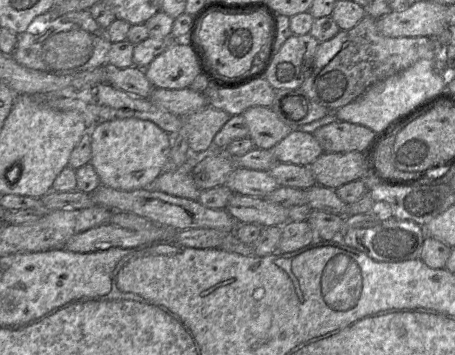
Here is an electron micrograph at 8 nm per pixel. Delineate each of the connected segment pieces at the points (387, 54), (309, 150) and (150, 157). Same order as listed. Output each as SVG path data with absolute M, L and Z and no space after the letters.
M366 14L353 28L340 30L333 38L319 43L313 67L300 89L312 101L336 111L374 83L409 68L422 58L436 58L437 55L434 38L384 36L377 29L377 19Z
M292 130L270 151L277 162L309 166L324 153L312 133Z
M138 118L110 120L92 128L90 136L90 164L104 186L123 191L144 189L166 169L170 135L152 121Z

